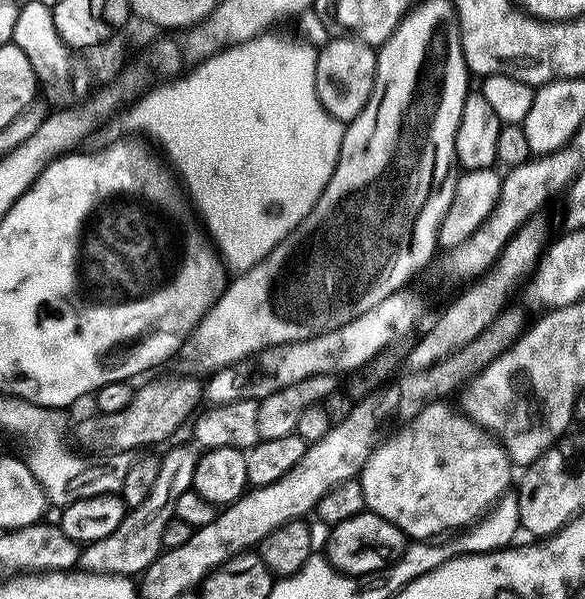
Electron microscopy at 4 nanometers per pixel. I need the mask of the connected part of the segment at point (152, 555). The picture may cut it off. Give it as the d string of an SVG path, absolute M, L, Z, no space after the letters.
M173 449L164 454L159 471L159 479L155 479L155 487L151 495L141 505L130 508L126 512L123 523L111 531L103 539L86 544L79 555L79 565L82 570L95 573L116 573L118 575L141 575L149 565L161 556L161 540L163 527L167 527L170 517L175 513L175 494L178 492L181 480L186 480L187 474L195 464L194 458L188 457L181 449Z

